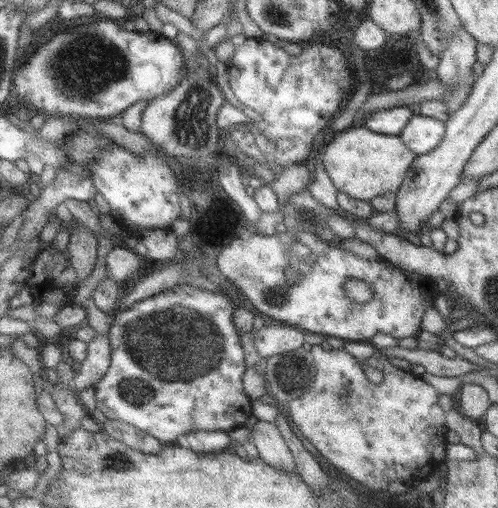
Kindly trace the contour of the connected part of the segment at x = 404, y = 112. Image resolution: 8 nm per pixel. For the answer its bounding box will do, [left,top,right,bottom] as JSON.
[362,106,413,135]

